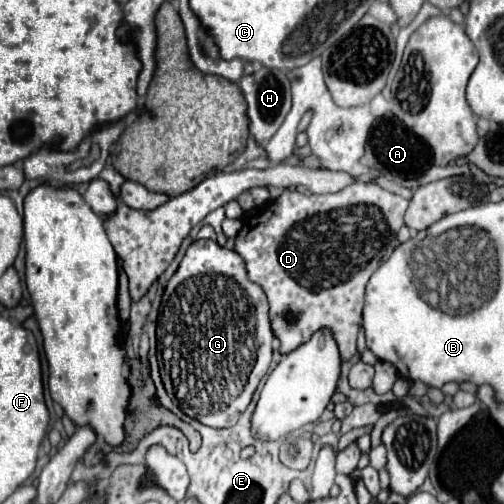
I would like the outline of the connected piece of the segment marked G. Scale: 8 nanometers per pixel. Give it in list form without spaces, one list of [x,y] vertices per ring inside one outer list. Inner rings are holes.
[[[197,239],[189,245],[177,273],[169,279],[159,307],[157,343],[161,347],[161,379],[179,409],[209,427],[231,427],[247,409],[259,381],[265,377],[273,355],[273,329],[265,291],[249,281],[245,261],[237,251],[219,247],[213,239]]]

